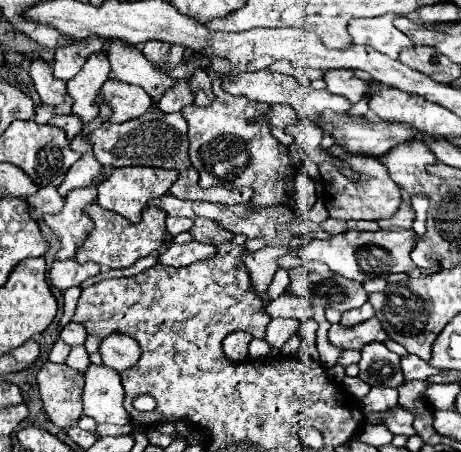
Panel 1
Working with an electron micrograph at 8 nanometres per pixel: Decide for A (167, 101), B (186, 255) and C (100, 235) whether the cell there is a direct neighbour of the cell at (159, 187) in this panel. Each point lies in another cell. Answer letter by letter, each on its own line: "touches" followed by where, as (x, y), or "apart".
A: apart
B: apart
C: touches (122, 215)

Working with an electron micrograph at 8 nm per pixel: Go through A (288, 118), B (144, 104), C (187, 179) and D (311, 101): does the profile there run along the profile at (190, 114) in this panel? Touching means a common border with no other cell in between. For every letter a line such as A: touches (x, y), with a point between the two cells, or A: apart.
A: touches (271, 132)
B: apart
C: touches (197, 170)
D: touches (241, 95)

